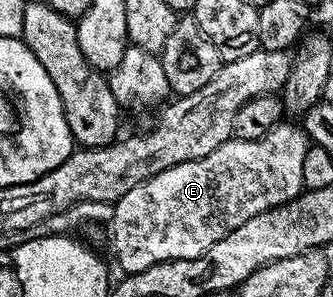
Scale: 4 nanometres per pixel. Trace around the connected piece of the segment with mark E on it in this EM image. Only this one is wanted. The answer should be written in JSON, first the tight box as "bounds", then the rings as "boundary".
{"bounds":[113,124,310,274],"boundary":[[[282,124],[271,128],[271,132],[259,140],[233,138],[199,160],[175,164],[175,168],[153,174],[143,180],[143,184],[135,184],[131,192],[113,203],[113,254],[122,271],[134,274],[151,268],[151,264],[203,256],[211,244],[219,244],[227,232],[235,232],[235,228],[247,224],[251,216],[259,216],[259,212],[267,212],[297,197],[303,190],[303,156],[307,156],[310,145],[300,125]]]}

